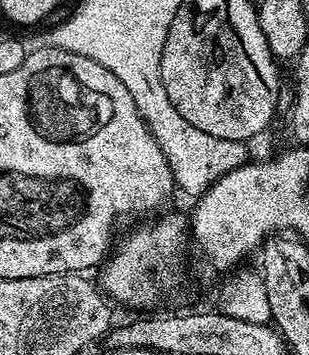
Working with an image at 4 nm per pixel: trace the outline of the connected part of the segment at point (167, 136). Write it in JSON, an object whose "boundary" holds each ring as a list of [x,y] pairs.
{"boundary":[[[158,105],[156,109],[146,109],[142,119],[146,122],[146,128],[152,133],[152,137],[160,145],[172,169],[174,186],[179,192],[183,191],[186,195],[197,197],[207,191],[220,177],[247,162],[246,143],[212,137],[212,133],[203,133],[201,129],[196,129],[196,125],[188,125],[180,117],[180,113],[176,113],[174,107],[173,109],[162,109],[162,107],[164,105]]]}

